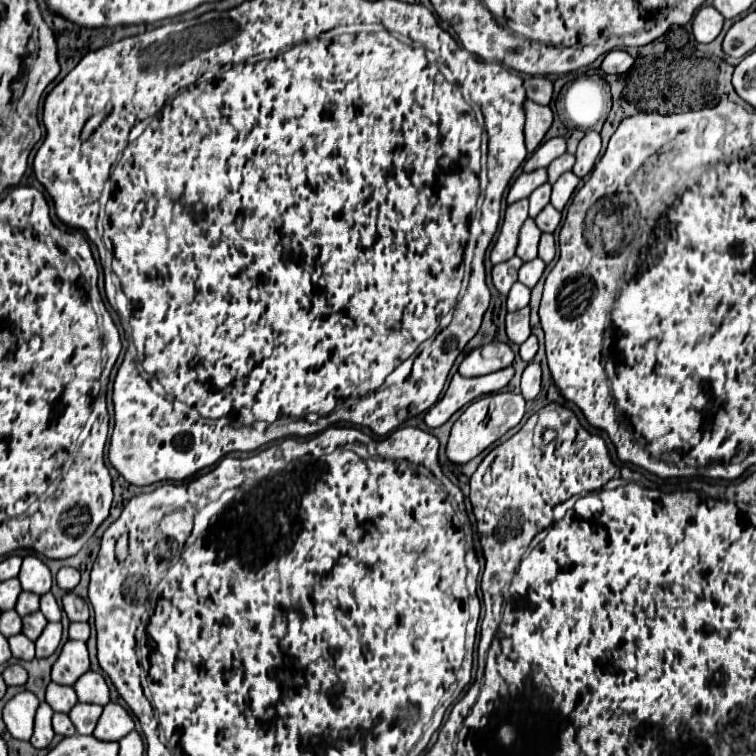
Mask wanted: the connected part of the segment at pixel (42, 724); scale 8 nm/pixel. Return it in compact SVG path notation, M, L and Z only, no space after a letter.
M42 702L38 712L36 712L36 726L34 726L34 736L32 736L32 746L34 748L48 748L52 738L54 738L54 730L52 730L52 708Z

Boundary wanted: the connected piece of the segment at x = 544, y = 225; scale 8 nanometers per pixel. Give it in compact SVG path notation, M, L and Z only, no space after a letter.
M548 204L534 220L542 232L554 232L560 224L560 218L562 218L562 214L552 204Z

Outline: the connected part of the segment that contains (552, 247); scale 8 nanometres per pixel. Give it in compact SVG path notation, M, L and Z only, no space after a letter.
M542 234L542 240L540 240L540 250L538 250L538 256L550 264L556 256L556 244L554 244L554 236L552 234Z

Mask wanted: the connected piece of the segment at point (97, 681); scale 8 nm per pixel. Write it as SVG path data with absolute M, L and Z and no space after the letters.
M88 670L78 680L78 684L74 684L74 690L78 694L78 702L100 704L100 706L106 706L110 702L110 692L108 692L104 678L92 670Z

